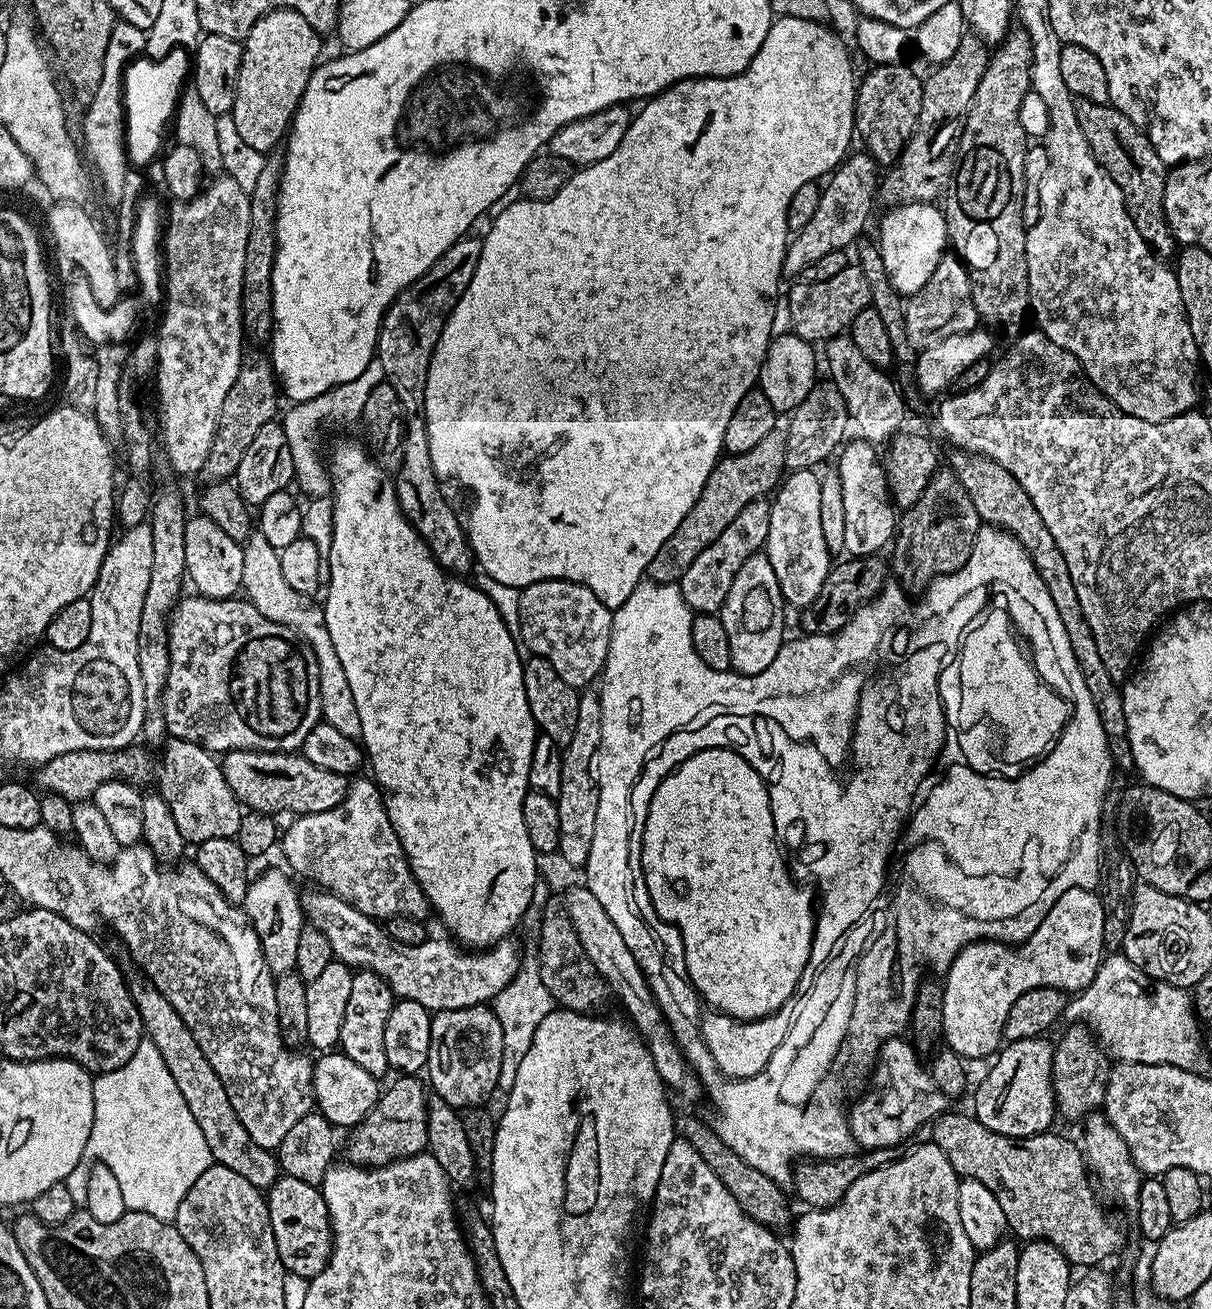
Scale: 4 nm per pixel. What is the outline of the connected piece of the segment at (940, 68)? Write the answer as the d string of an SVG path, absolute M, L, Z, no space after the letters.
M965 34L962 38L962 42L958 42L958 51L955 52L952 57L946 58L946 62L935 65L935 67L931 69L932 73L930 73L928 77L926 75L923 77L922 83L924 85L924 89L922 90L922 110L918 110L918 122L914 126L914 134L910 134L910 138L906 142L906 146L902 150L902 154L897 158L896 163L891 165L891 167L885 171L888 172L885 176L883 173L882 179L878 184L878 196L881 201L883 199L885 200L885 205L895 206L897 204L923 204L925 202L932 202L937 199L935 196L938 195L939 192L947 186L947 184L949 187L950 181L954 176L954 149L957 147L960 139L960 132L964 129L964 115L968 113L968 108L972 105L974 90L978 90L978 82L982 82L982 74L988 65L989 55L989 49L986 47L983 40L979 40L977 36Z

